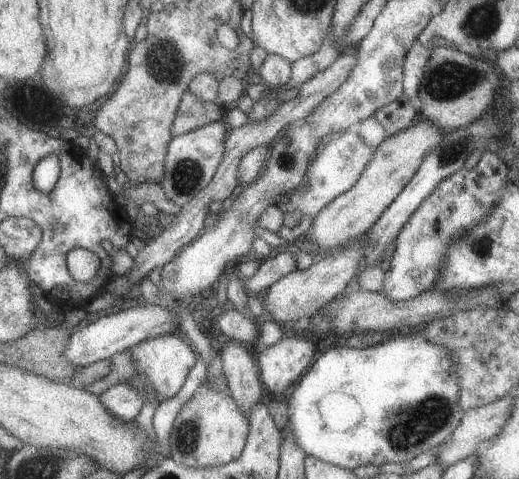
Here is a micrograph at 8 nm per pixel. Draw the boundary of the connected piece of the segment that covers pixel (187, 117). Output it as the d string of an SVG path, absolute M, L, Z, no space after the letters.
M189 89L183 97L173 134L175 137L181 136L216 123L224 117L226 109L222 103L204 101Z

